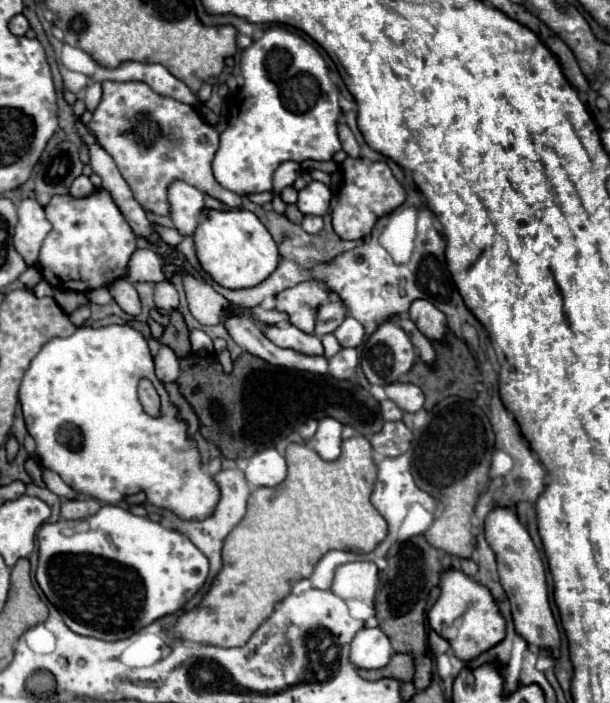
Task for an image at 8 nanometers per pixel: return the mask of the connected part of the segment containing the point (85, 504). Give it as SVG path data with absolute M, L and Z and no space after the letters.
M95 498L85 500L63 500L61 504L61 518L63 520L77 520L95 514L101 508L101 502Z

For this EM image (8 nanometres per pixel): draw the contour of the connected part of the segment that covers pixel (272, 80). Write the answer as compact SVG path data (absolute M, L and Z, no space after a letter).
M273 26L265 30L249 48L241 54L241 76L243 86L237 92L235 112L231 112L229 124L221 134L219 152L213 160L213 174L221 186L227 190L247 196L253 192L269 192L271 176L275 168L285 162L303 162L303 160L331 160L335 152L341 150L337 136L337 118L339 108L339 90L329 78L329 70L321 54L299 34L285 28Z

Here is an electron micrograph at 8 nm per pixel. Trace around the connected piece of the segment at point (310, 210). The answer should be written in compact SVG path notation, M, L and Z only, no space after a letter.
M311 182L309 186L305 186L299 192L299 200L297 200L297 208L303 214L315 214L315 216L323 216L329 210L331 204L331 190L329 186L325 186L323 182Z

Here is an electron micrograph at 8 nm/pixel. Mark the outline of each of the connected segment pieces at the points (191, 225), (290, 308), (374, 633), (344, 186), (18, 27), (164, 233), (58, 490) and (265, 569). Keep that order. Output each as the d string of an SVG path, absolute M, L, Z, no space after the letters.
M175 180L167 188L167 200L169 200L169 206L171 206L169 218L173 220L175 228L183 236L191 236L193 230L197 228L197 224L207 214L203 194L197 188L189 186L187 182Z
M301 282L293 288L283 290L275 296L277 310L287 312L291 318L291 324L299 330L313 332L315 328L315 310L317 306L327 300L329 290L321 282Z
M363 628L351 642L349 660L357 668L383 668L387 666L393 650L389 638L379 628Z
M347 158L341 168L343 168L343 182L339 188L337 206L333 208L333 228L345 240L361 240L361 238L367 238L371 234L371 230L375 226L375 218L381 218L381 216L393 212L395 208L399 208L405 202L405 190L395 180L391 168L385 162L369 162L363 158Z
M23 14L13 16L13 18L9 20L9 30L11 30L13 34L17 34L17 36L25 36L25 32L29 30L29 22L27 22L27 18L25 18Z
M153 224L153 230L155 230L167 244L171 244L171 246L177 246L177 244L183 240L183 236L181 236L175 228L165 228L165 226L159 226L159 224Z
M43 468L43 482L45 482L45 486L47 486L51 492L55 492L55 494L61 496L61 498L75 498L75 494L77 494L73 488L69 488L69 486L61 480L59 474L55 474L55 472L47 470L47 468Z
M353 436L341 444L341 456L333 462L319 458L315 450L309 450L305 444L287 446L287 478L275 488L257 488L251 492L247 502L245 518L227 534L223 542L223 568L213 578L209 592L195 606L197 612L185 612L177 618L173 630L179 634L179 640L201 642L211 646L243 646L249 636L259 628L259 624L269 618L273 606L289 594L295 582L307 578L321 556L329 550L351 550L367 554L387 534L385 518L373 508L369 496L377 478L377 468L371 456L373 448L365 436Z

